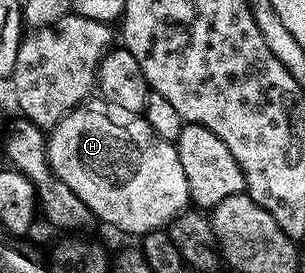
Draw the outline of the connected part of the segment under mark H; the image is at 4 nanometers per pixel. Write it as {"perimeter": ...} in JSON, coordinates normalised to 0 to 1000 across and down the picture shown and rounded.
{"perimeter":[[[344,366],[318,370],[223,410],[161,480],[151,582],[170,630],[210,659],[210,674],[223,674],[223,689],[236,689],[262,733],[275,733],[325,817],[351,813],[413,857],[449,864],[554,832],[561,806],[626,751],[616,659],[603,659],[603,615],[590,601],[580,531],[511,498],[466,418],[380,396],[380,381]]]}

